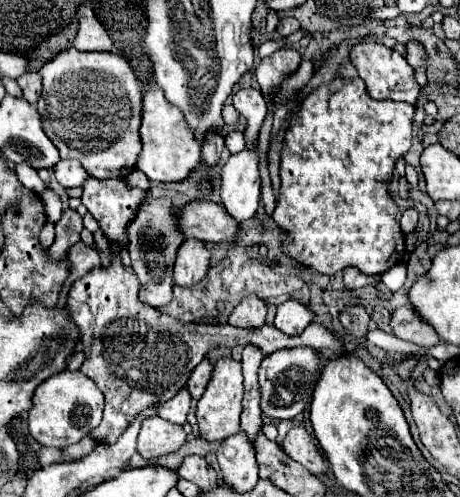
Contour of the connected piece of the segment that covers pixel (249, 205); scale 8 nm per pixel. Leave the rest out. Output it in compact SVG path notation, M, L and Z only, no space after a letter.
M243 149L231 155L221 173L221 203L227 213L243 225L259 207L259 171L257 149Z

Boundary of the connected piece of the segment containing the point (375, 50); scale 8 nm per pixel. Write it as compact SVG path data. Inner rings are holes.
M367 41L367 43L357 43L349 49L349 57L351 63L355 65L355 69L359 71L359 77L365 81L367 85L367 93L373 99L393 99L393 101L405 101L415 105L421 93L419 83L413 77L413 69L409 67L409 63L405 61L403 55L399 55L397 51L375 43L375 41Z

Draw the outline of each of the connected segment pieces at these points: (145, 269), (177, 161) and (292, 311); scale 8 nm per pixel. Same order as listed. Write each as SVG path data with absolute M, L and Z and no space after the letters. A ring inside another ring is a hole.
M149 195L147 201L141 205L135 221L129 225L129 255L131 267L141 283L139 299L151 307L163 307L171 301L173 291L173 263L179 245L183 243L181 233L177 231L177 217L173 215L175 209L167 197L153 197Z
M151 81L143 87L143 113L141 113L141 155L137 157L137 169L141 169L149 181L171 183L185 181L197 165L201 165L201 141L195 139L195 133L189 129L183 113L171 105L163 95L163 89Z
M285 301L277 307L277 315L273 325L285 333L285 335L299 335L305 331L305 327L311 323L313 313L309 307L297 303L297 301Z

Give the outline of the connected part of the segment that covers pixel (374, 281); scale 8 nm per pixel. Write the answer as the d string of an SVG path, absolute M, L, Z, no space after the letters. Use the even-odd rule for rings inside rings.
M353 267L344 269L343 280L345 288L350 290L366 286L376 286L380 282L377 276L365 275Z

